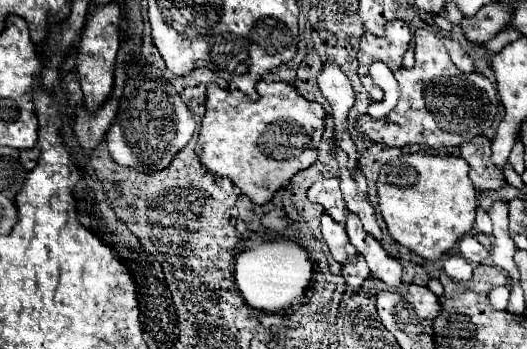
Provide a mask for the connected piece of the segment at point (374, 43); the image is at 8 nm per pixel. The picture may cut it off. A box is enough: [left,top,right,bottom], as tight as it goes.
[357,21,411,101]

